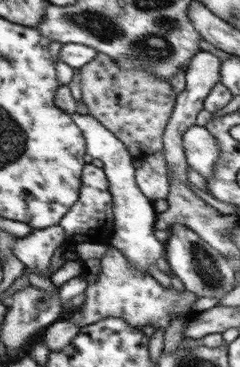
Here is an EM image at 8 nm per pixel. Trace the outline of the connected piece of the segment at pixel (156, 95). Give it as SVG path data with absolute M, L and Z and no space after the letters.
M101 52L75 70L79 75L83 103L87 105L95 125L107 128L115 142L123 143L134 159L142 159L162 150L162 137L174 112L177 96L169 80L159 79L148 69L121 69Z

